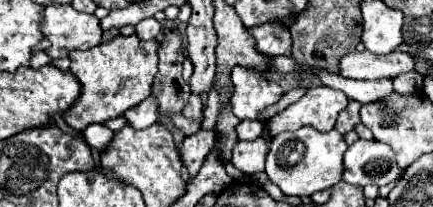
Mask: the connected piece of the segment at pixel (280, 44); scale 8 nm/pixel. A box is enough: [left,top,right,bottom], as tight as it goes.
[249,23,291,55]

